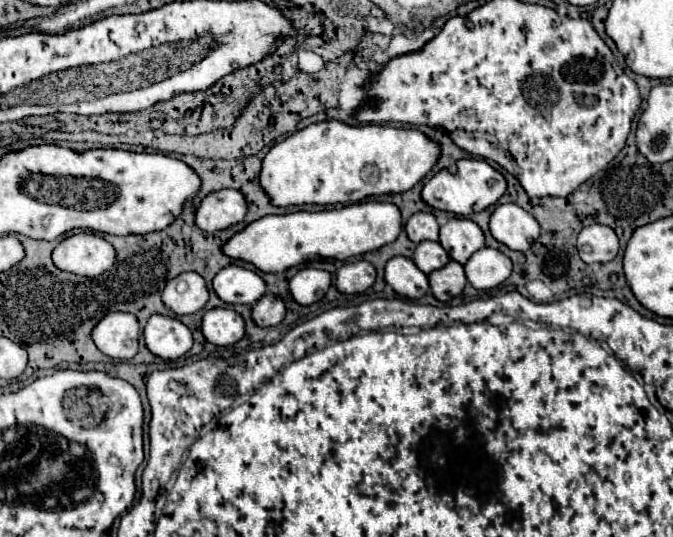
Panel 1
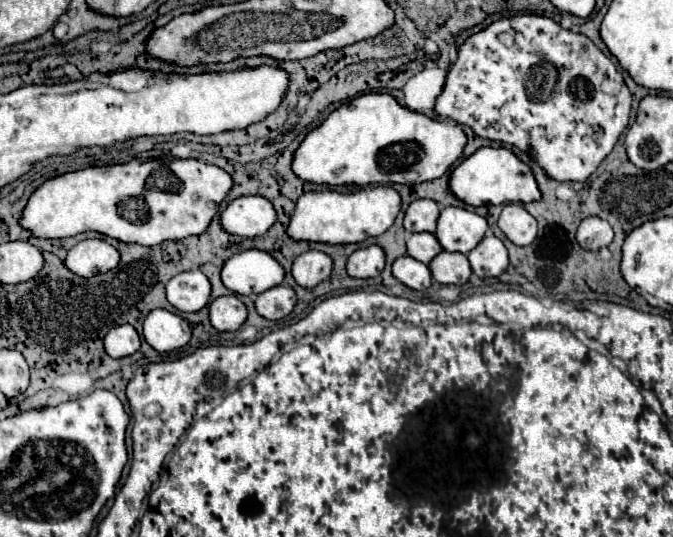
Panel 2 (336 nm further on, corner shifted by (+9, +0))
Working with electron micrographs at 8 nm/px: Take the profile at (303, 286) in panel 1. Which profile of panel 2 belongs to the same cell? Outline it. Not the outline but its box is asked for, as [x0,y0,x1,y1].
[291,250,331,290]

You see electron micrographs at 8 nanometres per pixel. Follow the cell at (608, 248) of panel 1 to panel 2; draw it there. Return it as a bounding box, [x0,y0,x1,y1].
[577,216,613,252]

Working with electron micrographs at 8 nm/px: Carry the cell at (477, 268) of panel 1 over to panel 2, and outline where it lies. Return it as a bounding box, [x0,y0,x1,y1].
[469,234,509,278]

